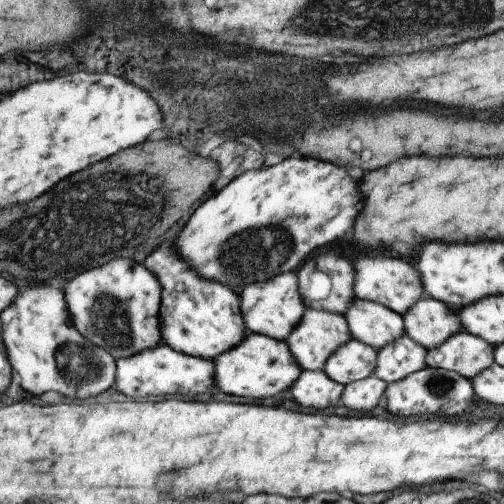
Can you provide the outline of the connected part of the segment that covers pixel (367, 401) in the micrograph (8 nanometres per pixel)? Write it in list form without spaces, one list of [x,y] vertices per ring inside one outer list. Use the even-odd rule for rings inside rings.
[[[373,374],[368,378],[351,382],[344,387],[342,404],[354,412],[370,412],[378,406],[388,384]]]

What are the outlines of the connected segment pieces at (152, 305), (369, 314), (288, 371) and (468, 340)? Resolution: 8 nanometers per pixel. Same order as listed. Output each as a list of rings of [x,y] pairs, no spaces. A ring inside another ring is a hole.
[[[118,258],[102,268],[94,268],[82,272],[64,288],[65,299],[70,311],[73,325],[90,342],[104,348],[116,359],[134,356],[142,351],[158,346],[161,340],[161,324],[159,323],[159,310],[161,305],[161,284],[157,276],[142,264],[134,260]]]
[[[356,298],[344,316],[353,338],[377,351],[406,334],[402,314],[374,301]]]
[[[248,332],[240,344],[218,355],[213,362],[216,364],[218,390],[242,398],[254,398],[254,400],[276,396],[288,390],[304,371],[301,370],[286,341],[252,332]]]
[[[465,330],[427,352],[428,367],[454,371],[469,379],[474,379],[494,363],[495,347]]]

